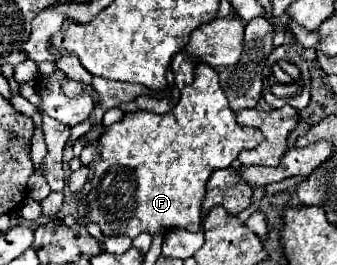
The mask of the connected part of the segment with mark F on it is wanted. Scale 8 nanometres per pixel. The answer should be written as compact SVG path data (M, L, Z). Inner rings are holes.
M198 64L196 70L194 70L194 82L190 86L186 86L182 90L182 96L180 96L180 102L166 114L154 114L154 112L144 112L144 110L136 110L136 112L126 112L124 118L116 124L112 124L110 128L106 128L102 132L102 138L100 138L100 154L102 158L98 162L94 162L94 188L90 190L88 194L88 204L90 204L90 210L88 210L88 218L90 222L98 222L100 228L102 228L102 234L126 234L130 238L138 236L140 232L168 232L170 228L178 226L178 228L186 228L186 230L198 230L200 224L202 224L202 198L204 198L204 192L206 192L206 180L210 178L210 174L214 170L220 170L220 168L230 168L232 162L238 158L238 154L246 148L256 148L260 142L264 142L264 134L258 130L258 128L244 128L240 124L236 124L236 116L232 112L232 108L228 108L228 98L224 96L224 90L220 88L220 76L214 68L210 68L208 64Z

